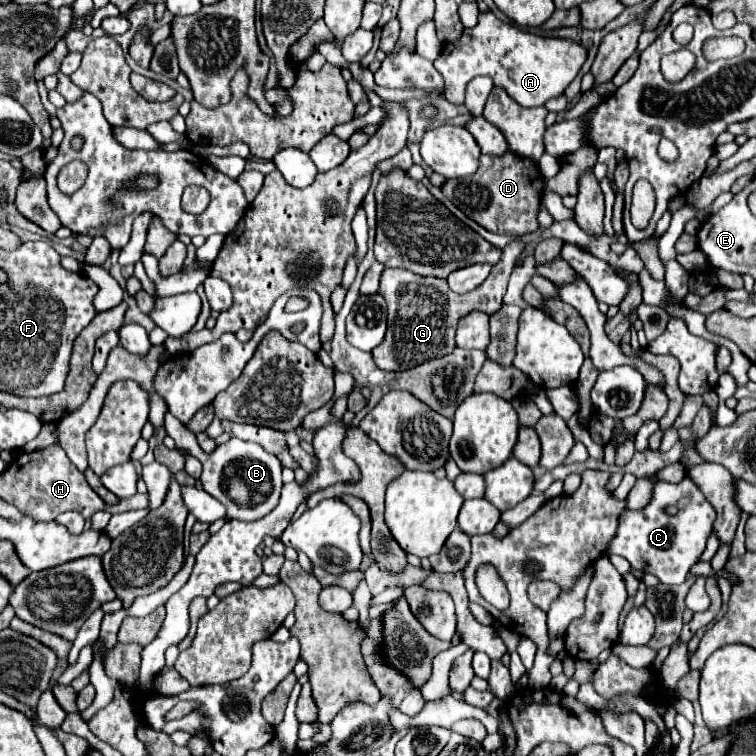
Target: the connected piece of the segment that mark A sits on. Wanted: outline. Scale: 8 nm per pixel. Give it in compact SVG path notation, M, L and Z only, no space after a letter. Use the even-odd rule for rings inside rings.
M482 13L474 29L466 29L464 37L454 43L446 43L442 57L434 67L444 77L444 97L450 103L464 103L466 85L476 75L492 75L494 85L504 87L512 99L522 107L538 107L546 101L564 95L564 89L574 81L580 67L586 61L586 49L570 39L540 37L510 23L500 21L494 13Z

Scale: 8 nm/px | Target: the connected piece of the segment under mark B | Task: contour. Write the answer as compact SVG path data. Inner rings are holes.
M170 411L164 417L164 425L166 425L168 435L176 441L178 447L194 451L194 455L200 459L202 487L206 493L210 493L214 499L218 499L226 507L228 519L256 521L256 519L268 515L276 507L276 503L280 499L280 489L282 489L282 479L280 479L282 465L276 455L266 453L256 443L248 443L248 441L240 441L240 439L230 439L228 443L216 447L212 453L204 453L196 441L196 435L192 431L188 431ZM230 481L236 485L234 489L230 489Z

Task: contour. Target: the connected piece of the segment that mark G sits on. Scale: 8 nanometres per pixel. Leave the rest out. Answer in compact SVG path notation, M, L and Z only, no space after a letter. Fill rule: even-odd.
M520 239L510 241L510 245L504 247L500 263L492 267L486 281L466 295L454 295L448 289L446 279L420 277L408 273L406 269L384 269L378 293L386 299L388 305L388 333L384 341L372 351L376 365L384 371L402 371L452 353L452 349L456 347L454 333L458 319L462 317L462 309L464 313L470 311L484 311L488 315L496 313L502 307L502 297L506 293L508 277L514 269L514 259L522 251L524 243Z

